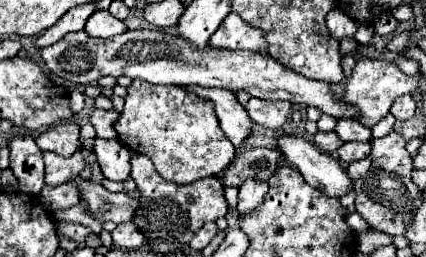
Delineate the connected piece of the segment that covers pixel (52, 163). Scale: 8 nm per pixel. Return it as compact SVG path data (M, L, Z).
M76 151L70 157L60 157L56 153L44 153L44 163L46 163L46 185L58 187L74 177L78 177L84 169L84 157L82 151Z

